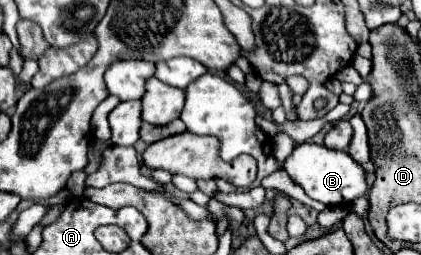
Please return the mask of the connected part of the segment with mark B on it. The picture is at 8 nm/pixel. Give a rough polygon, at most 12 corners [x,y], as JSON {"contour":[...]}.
{"contour":[[303,143],[285,171],[311,199],[351,205],[369,189],[347,151]]}

